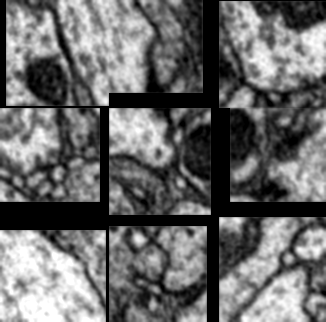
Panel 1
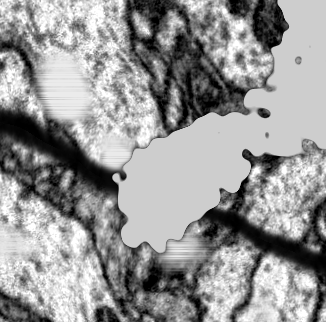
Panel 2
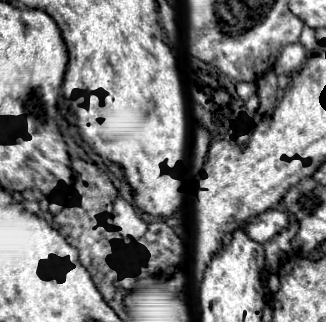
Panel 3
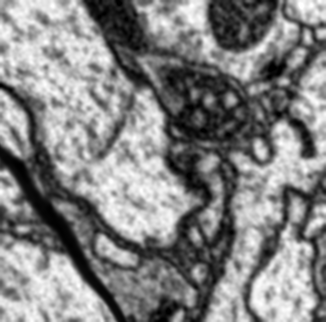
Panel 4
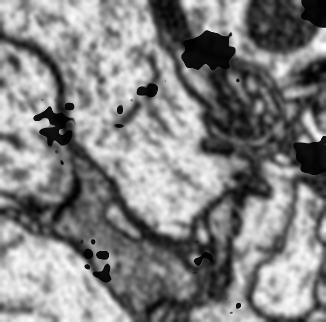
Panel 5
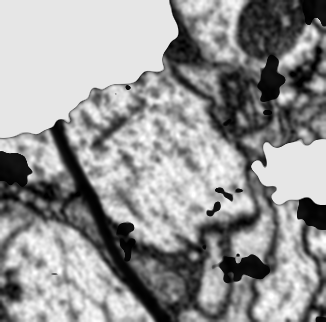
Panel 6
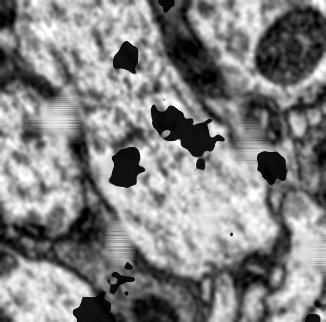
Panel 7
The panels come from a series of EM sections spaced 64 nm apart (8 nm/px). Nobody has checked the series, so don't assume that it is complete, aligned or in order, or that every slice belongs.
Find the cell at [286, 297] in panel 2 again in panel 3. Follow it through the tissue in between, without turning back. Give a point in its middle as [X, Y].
[233, 297]

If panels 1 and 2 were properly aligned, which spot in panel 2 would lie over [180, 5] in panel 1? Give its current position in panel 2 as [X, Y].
[168, 41]

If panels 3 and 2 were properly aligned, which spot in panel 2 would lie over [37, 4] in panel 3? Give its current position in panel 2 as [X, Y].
[14, 45]

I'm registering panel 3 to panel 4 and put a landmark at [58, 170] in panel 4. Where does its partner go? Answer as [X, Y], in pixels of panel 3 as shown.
[81, 127]

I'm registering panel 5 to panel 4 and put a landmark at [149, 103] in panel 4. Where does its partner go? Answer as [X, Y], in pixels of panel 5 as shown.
[177, 92]

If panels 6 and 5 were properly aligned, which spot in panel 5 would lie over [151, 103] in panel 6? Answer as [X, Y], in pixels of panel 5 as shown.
[157, 101]

